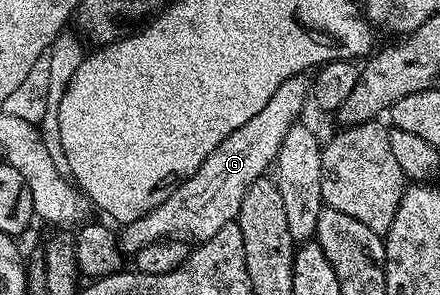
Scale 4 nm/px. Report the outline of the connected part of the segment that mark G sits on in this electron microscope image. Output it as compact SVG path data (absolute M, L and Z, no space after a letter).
M301 75L286 79L286 83L282 83L282 87L274 91L274 95L270 95L270 103L266 103L266 107L262 107L262 111L258 111L254 119L242 123L238 131L230 131L230 135L226 135L226 139L222 139L222 143L218 143L218 147L214 147L214 151L206 155L206 163L202 163L202 167L198 167L198 171L194 171L190 179L186 179L170 195L166 195L166 199L162 199L162 203L158 203L154 211L142 215L142 219L127 222L121 228L124 230L119 230L118 240L121 253L134 255L142 251L146 243L165 239L187 239L192 243L209 241L214 235L218 235L218 231L222 231L222 227L233 224L240 213L242 199L246 199L246 191L250 191L250 183L265 176L273 168L278 151L282 147L282 139L286 137L286 131L301 120L300 108L303 107L304 100L307 102L309 97L310 81L307 76Z

